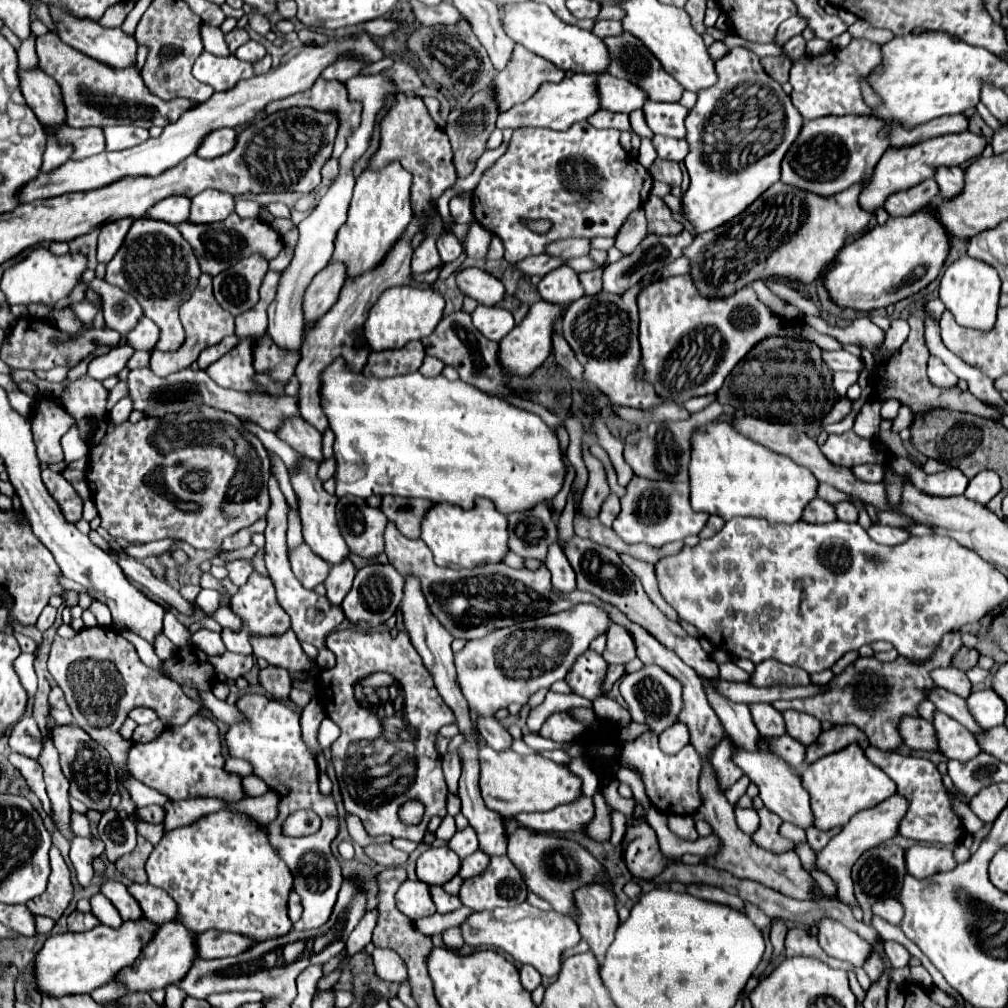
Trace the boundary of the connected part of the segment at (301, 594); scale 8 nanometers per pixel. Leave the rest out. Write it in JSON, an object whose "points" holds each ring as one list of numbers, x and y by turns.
{"points":[[271,475,267,484,269,497,271,497,271,507,267,511,267,529,265,529,265,563,269,577,275,585,277,591,277,601,285,609,285,613,291,617,291,629,297,633,299,641,307,641,315,647,325,647,327,633,331,633,343,619,341,607,331,607,323,597,319,597,315,591,303,589,303,585,295,579,291,567,289,567,289,557,287,557,287,543,285,543,285,531,287,531,287,513,289,505,285,501,285,495,279,489,279,481,275,475]]}

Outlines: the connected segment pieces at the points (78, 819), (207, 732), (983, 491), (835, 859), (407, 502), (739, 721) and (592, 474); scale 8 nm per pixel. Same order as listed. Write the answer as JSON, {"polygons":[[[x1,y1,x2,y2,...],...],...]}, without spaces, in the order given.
{"polygons":[[[71,811,71,831,73,831,75,835,91,835,87,817,85,817,85,815,81,815,81,813]],[[201,715,191,717,185,725,167,727,163,735,151,743,133,743,127,755,129,773,173,801,191,799,197,795,217,795,227,801,245,797,241,789,241,777,227,775,223,771,223,763,217,725]],[[981,471,969,481,965,497,981,505,987,505,987,501,991,501,999,491,1001,491,999,475,995,475,995,471]],[[893,795,891,799,883,801,879,807,873,809,865,809,861,813,857,813,843,829,841,833,837,833,835,837,831,837,831,841,825,845,825,849,821,849,817,853,815,859,815,867,823,873,827,873,835,887,837,887,837,895,845,901,845,903,855,903,855,895,853,895,853,883,851,883,851,867,853,863,863,855,863,851,877,847,881,843,885,843,887,839,897,835,897,827,899,827,899,819,903,815,903,811,907,811,907,803,903,803,903,799,899,799,899,795]],[[383,495,379,509,387,515,391,523,397,525,397,529,409,537,419,539,419,523,423,521,423,511,429,507,425,499,415,497,395,497,395,495]],[[701,677,701,681,703,681,707,701,709,701,711,709,717,713,727,735,735,735,735,739,739,739,739,743,743,743,743,747,751,747,751,743,755,743,755,735,759,735,759,731,755,731,755,723,751,719,749,707,723,697,713,687,711,679]],[[587,439,583,441,583,461,589,471,589,483,587,483,583,499,581,499,581,511,585,517,597,517,601,503,609,495,609,483,607,483,607,475,605,475,601,461,591,455]]]}

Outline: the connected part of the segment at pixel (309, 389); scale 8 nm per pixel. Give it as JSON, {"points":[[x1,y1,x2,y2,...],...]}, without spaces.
{"points":[[413,217,413,221,409,223,409,227,405,229,403,237,389,249,389,253,383,257,383,261,379,265,375,265,371,271,365,271,363,275,357,275,353,279,347,279,347,283,341,289,341,295,337,299,337,303,329,309,329,313,325,313,319,323,315,323,315,327,311,331,307,331,307,337,301,345,301,361,297,365,297,379,299,379,299,415,313,425,321,435,327,429,327,417,321,413,319,407,319,375,323,373,323,367,327,367,327,363,331,363,331,359,337,359,339,355,347,357,347,363,351,365,353,371,361,371,367,363,367,355,369,355,369,347,367,343,357,345,357,339,363,337,363,323,367,319,367,309,371,309,371,305,377,301,379,293,383,293,385,289,393,287,393,285,419,285,423,288,432,288,432,284,415,283,411,279,411,255,413,255,413,247,411,247,411,239,423,231,423,227,427,227,429,219,419,219]]}

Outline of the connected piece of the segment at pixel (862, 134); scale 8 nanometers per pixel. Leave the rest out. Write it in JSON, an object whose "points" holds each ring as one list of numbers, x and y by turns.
{"points":[[843,115,807,121,799,139,783,159,781,181,805,191,815,191,817,195,835,195,853,183,865,181,889,149,887,137,879,137,881,131,883,119,879,119,879,115]]}

